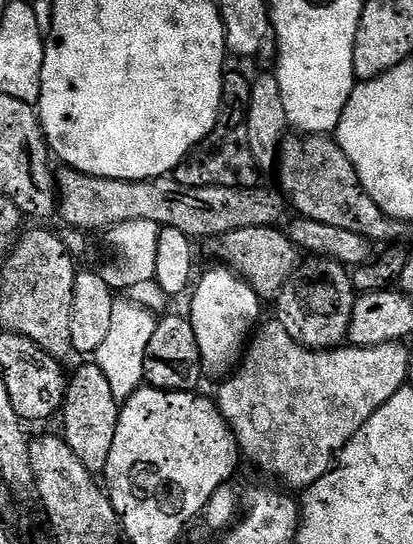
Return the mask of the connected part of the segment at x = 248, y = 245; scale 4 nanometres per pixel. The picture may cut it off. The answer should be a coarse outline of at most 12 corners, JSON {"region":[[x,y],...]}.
{"region":[[249,226],[211,239],[211,254],[277,301],[300,263],[278,226]]}

